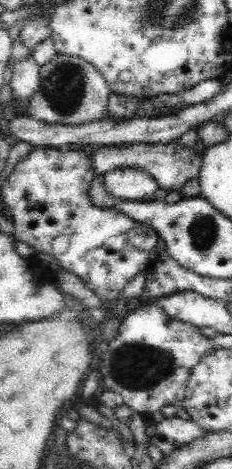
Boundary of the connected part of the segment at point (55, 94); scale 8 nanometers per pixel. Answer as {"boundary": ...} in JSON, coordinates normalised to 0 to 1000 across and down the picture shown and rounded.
{"boundary":[[[241,113],[172,141],[168,179],[129,207],[125,249],[203,264],[358,267],[470,252],[461,209],[474,188],[388,132],[358,126]]]}

